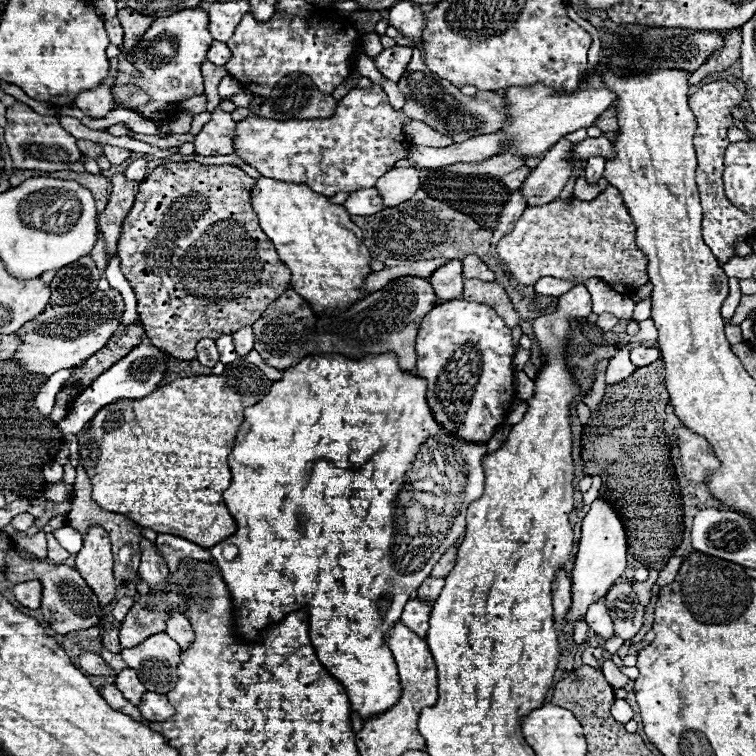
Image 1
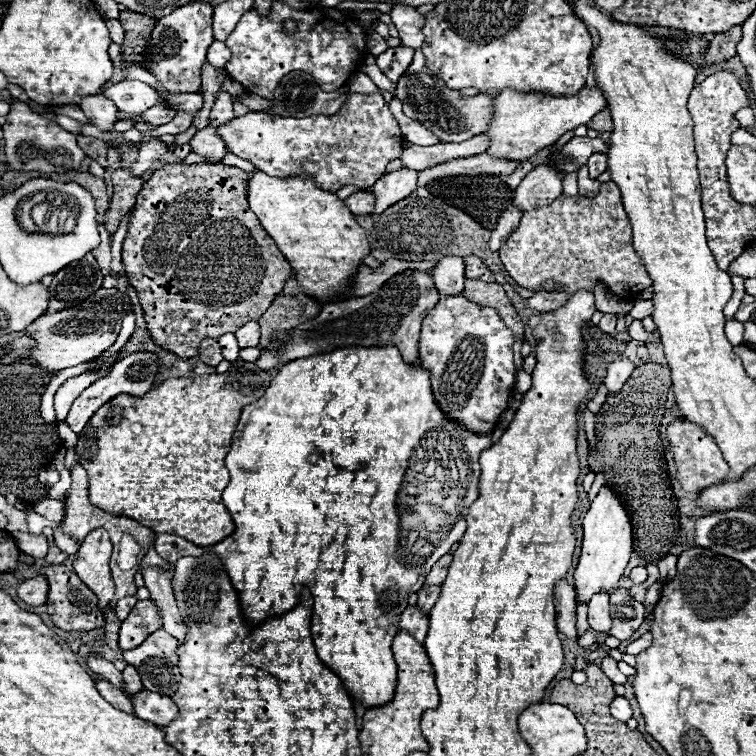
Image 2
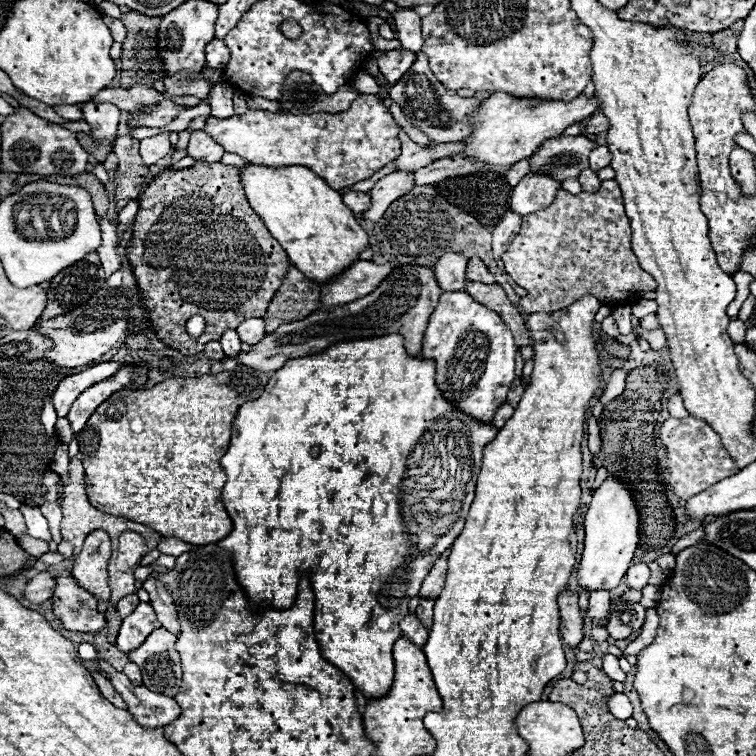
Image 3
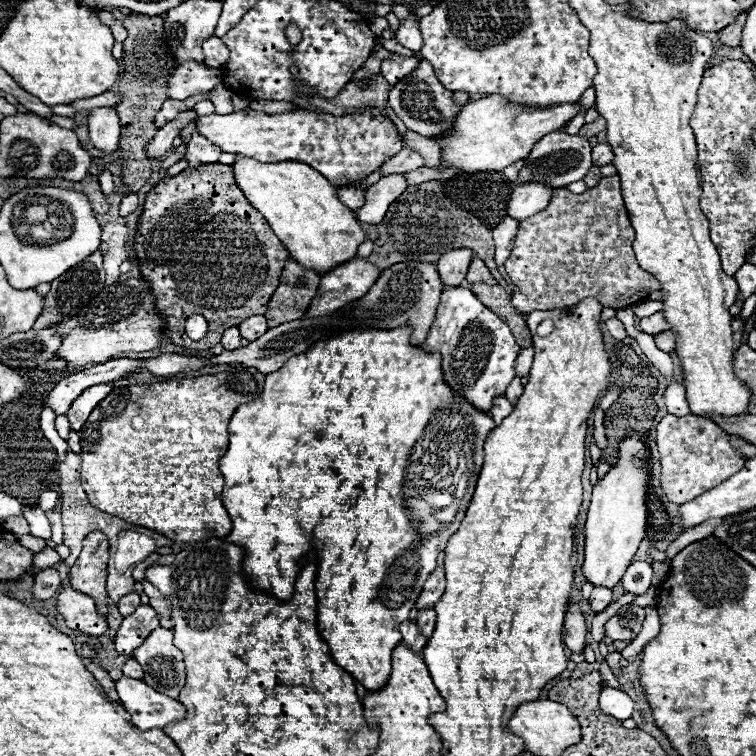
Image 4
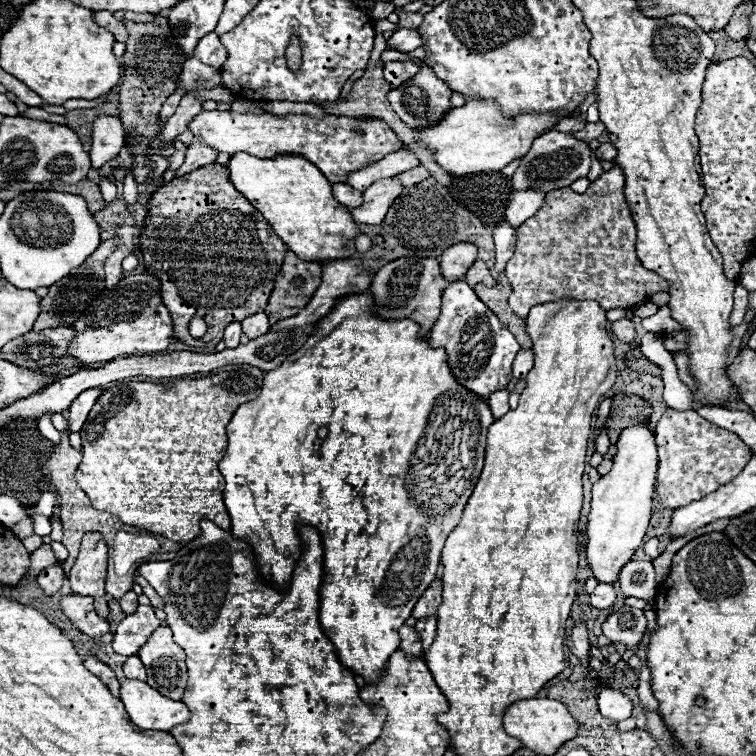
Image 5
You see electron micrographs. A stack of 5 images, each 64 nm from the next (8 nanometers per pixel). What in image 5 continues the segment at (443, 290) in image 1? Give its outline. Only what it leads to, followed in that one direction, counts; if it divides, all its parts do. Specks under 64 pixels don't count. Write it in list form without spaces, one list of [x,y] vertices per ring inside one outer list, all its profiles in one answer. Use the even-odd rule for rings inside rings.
[[[458,242],[446,248],[440,256],[440,268],[442,268],[442,274],[448,278],[448,282],[462,278],[472,266],[472,262],[476,260],[476,254],[478,254],[478,248],[470,242]]]

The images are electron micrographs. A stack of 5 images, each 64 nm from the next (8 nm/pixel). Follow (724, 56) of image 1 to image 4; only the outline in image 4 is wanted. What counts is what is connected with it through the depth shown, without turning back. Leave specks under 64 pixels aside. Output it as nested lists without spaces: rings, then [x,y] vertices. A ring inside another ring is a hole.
[[[740,12],[732,24],[728,24],[724,30],[720,30],[720,44],[724,44],[724,46],[738,46],[740,44],[746,16],[748,16],[748,12]]]

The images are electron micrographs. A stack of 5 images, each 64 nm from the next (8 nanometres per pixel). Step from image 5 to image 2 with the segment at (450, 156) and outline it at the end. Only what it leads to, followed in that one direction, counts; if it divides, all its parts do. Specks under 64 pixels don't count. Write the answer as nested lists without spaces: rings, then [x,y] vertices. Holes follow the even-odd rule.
[[[598,86],[580,90],[580,94],[572,98],[544,98],[544,94],[516,94],[514,90],[502,90],[492,100],[492,120],[484,136],[490,140],[486,150],[492,158],[504,160],[528,160],[536,152],[554,144],[564,132],[574,130],[598,112],[606,108],[606,98]]]

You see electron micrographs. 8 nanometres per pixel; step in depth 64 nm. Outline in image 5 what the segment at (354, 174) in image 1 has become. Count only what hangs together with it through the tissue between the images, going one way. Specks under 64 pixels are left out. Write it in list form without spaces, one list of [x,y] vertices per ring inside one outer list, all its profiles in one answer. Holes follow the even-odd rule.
[[[202,110],[192,122],[188,122],[188,130],[200,138],[206,146],[212,146],[218,152],[248,152],[254,156],[276,156],[276,154],[300,154],[308,158],[320,172],[332,182],[344,182],[346,174],[352,170],[360,170],[360,166],[368,166],[368,162],[376,162],[384,158],[384,154],[396,152],[402,148],[398,136],[390,130],[384,120],[368,120],[346,118],[346,116],[328,116],[328,118],[304,118],[304,116],[272,116],[272,114],[238,114],[224,110]]]

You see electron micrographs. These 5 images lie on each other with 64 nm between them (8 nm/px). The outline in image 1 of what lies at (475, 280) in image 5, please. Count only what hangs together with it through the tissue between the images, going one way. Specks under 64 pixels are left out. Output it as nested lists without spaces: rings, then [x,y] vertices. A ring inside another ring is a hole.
[[[468,254],[464,260],[464,278],[480,278],[484,282],[494,282],[494,272],[476,256],[476,254]]]

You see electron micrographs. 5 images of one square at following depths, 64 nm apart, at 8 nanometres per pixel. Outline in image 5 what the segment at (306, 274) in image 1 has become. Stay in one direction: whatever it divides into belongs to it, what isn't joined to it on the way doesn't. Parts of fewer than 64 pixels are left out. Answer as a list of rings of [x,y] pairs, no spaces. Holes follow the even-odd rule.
[[[236,152],[226,168],[236,190],[240,190],[252,206],[262,212],[288,250],[300,254],[300,258],[322,262],[326,258],[348,258],[356,252],[354,236],[358,236],[360,230],[352,218],[348,218],[346,206],[334,200],[332,184],[310,160],[298,154],[258,158],[246,152]]]

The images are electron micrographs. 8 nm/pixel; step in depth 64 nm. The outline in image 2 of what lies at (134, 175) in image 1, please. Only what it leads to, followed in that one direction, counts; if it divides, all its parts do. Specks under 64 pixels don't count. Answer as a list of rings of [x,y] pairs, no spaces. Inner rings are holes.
[[[154,138],[150,142],[140,142],[140,154],[138,154],[138,162],[136,166],[132,166],[132,174],[142,174],[148,168],[152,168],[152,162],[158,160],[160,156],[164,156],[170,148],[160,140]]]

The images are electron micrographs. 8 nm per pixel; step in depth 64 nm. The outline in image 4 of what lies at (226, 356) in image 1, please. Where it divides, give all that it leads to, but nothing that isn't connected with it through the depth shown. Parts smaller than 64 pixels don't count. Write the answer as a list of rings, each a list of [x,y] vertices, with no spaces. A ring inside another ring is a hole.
[[[238,326],[226,328],[226,332],[224,332],[224,336],[222,336],[222,346],[224,346],[224,350],[236,350],[236,346],[240,346]]]

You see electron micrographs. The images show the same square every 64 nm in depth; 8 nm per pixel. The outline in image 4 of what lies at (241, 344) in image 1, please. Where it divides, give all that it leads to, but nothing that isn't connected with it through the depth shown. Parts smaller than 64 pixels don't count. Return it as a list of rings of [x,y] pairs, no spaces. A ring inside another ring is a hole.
[[[250,316],[238,328],[240,328],[242,338],[246,338],[250,342],[252,342],[252,338],[260,338],[260,334],[264,334],[268,330],[264,316]]]

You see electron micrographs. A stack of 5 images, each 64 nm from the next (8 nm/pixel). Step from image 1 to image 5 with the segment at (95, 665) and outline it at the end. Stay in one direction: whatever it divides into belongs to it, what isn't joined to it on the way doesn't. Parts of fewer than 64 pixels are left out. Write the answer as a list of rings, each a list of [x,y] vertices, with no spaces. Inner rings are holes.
[[[122,680],[120,700],[124,702],[132,722],[142,730],[166,732],[190,720],[190,710],[184,702],[164,698],[140,680]]]

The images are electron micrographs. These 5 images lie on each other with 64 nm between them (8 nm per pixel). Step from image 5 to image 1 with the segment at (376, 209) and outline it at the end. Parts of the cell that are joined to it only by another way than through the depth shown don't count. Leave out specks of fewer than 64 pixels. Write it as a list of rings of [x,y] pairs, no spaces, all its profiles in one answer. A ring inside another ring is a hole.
[[[392,168],[378,182],[376,190],[382,196],[382,206],[398,206],[398,202],[410,200],[420,188],[420,178],[416,168]]]

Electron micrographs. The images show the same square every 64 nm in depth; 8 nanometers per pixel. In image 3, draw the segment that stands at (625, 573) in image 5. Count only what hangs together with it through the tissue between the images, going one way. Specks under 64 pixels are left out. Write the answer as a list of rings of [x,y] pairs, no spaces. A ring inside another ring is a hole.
[[[638,562],[638,564],[632,564],[624,576],[626,580],[626,586],[632,588],[632,590],[642,590],[646,584],[648,584],[648,578],[650,578],[650,568],[648,564],[644,562]]]

